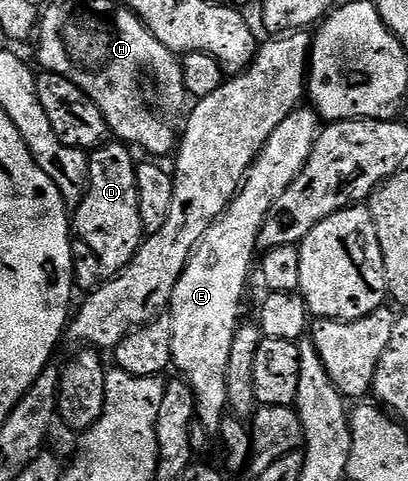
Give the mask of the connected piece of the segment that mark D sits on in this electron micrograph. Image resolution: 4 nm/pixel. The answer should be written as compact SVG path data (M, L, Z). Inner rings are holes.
M108 140L101 146L95 147L90 151L87 163L89 164L89 176L87 177L87 191L85 196L81 200L81 204L76 210L73 211L73 249L75 252L75 280L78 289L83 292L90 292L97 289L99 286L104 286L106 282L113 281L126 266L135 259L135 253L143 245L143 239L145 237L143 233L143 225L141 224L141 208L139 207L139 201L137 200L137 172L135 171L137 165L137 158L134 158L132 147L118 141Z

